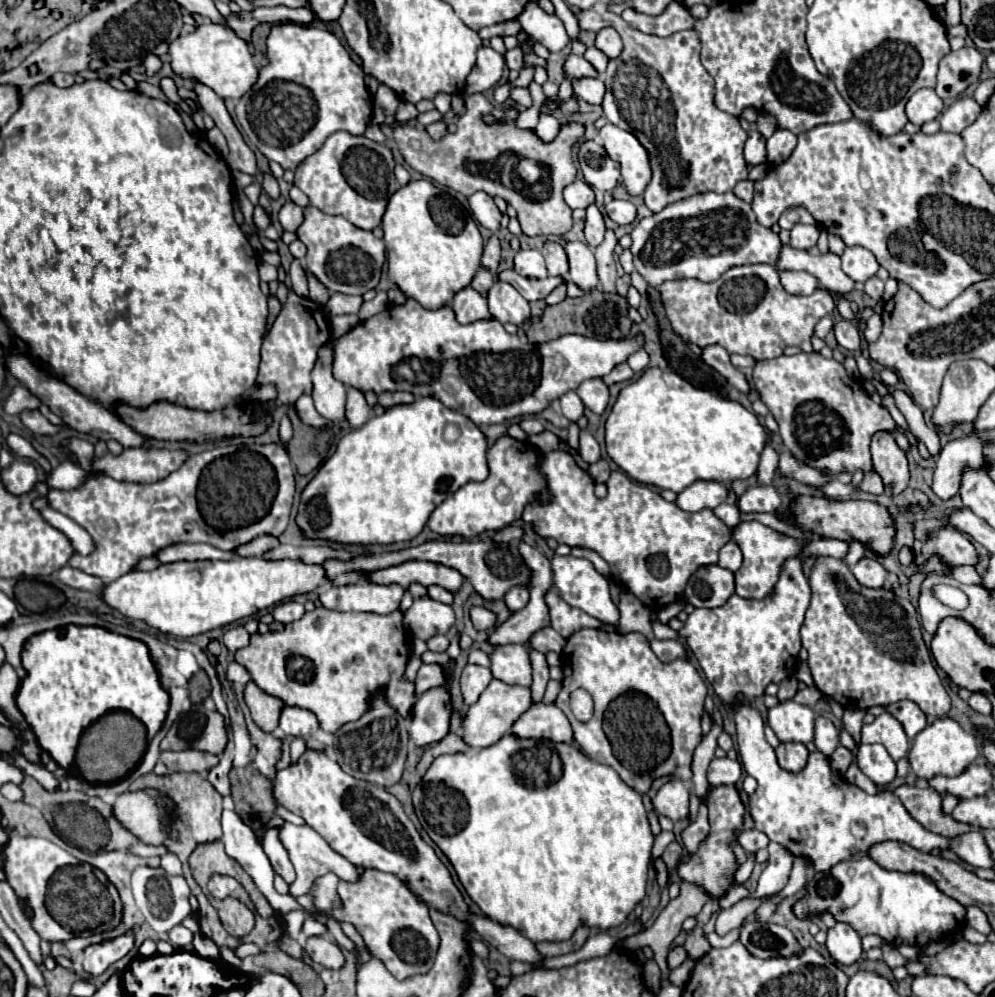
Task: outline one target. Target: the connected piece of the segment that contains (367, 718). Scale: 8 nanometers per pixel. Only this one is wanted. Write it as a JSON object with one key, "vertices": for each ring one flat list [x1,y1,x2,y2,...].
{"vertices":[[375,695,371,709,355,723,345,723,335,733,335,751,343,757,341,767,355,779,371,781,381,787,391,787,401,779,405,757,407,757,407,719,403,719,395,709,391,709,383,695]]}

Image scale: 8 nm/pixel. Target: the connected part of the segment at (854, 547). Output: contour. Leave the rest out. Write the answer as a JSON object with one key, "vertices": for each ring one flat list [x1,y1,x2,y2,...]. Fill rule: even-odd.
{"vertices":[[853,541,853,543,849,545,849,553,847,553,845,561,847,561,849,565,855,565,855,563,857,563,857,561,863,557,863,551,865,551,863,543,859,543,859,541]]}

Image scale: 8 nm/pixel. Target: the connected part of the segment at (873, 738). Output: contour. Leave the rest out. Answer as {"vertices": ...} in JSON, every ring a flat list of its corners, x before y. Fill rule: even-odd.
{"vertices":[[881,713,875,717,873,723,863,725,861,731,861,743,881,743,889,751,889,755,899,761,909,753,909,739,907,733,903,731,903,725,887,713]]}

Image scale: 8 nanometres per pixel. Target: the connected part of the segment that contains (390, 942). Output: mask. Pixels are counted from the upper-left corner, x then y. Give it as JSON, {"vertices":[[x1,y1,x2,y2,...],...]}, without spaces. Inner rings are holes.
{"vertices":[[365,869,357,883,339,881,337,891,341,895,343,907,333,909,333,917,353,923,363,935,371,955,381,959,399,981,417,973,427,973,431,969,439,947,439,933,429,917,427,905,417,901,417,897,397,875]]}

